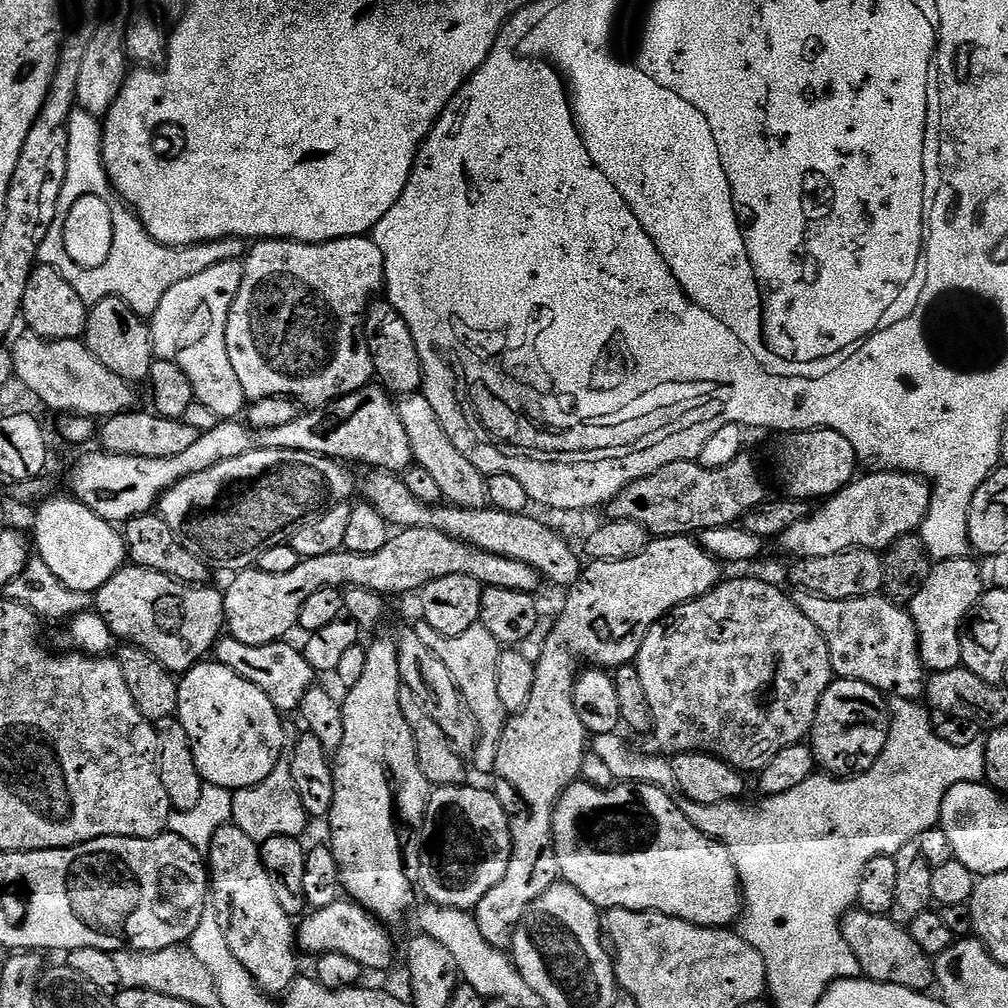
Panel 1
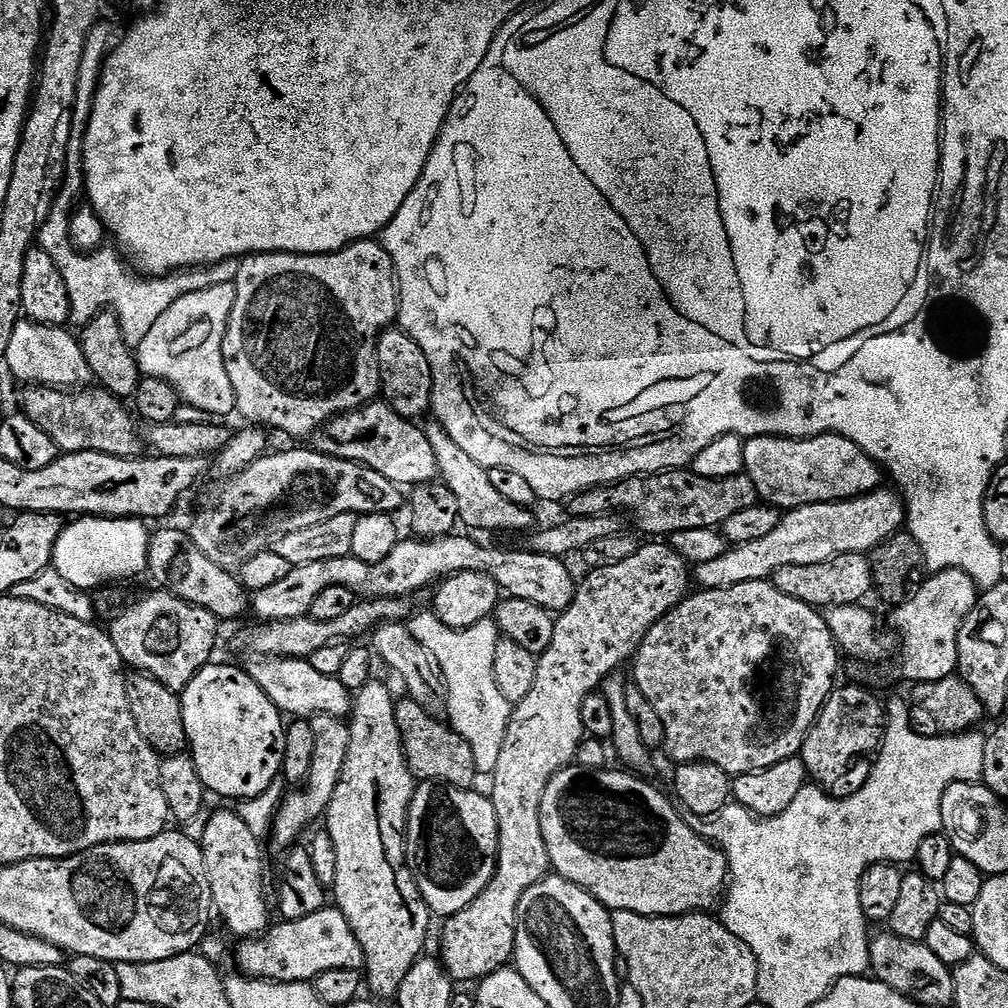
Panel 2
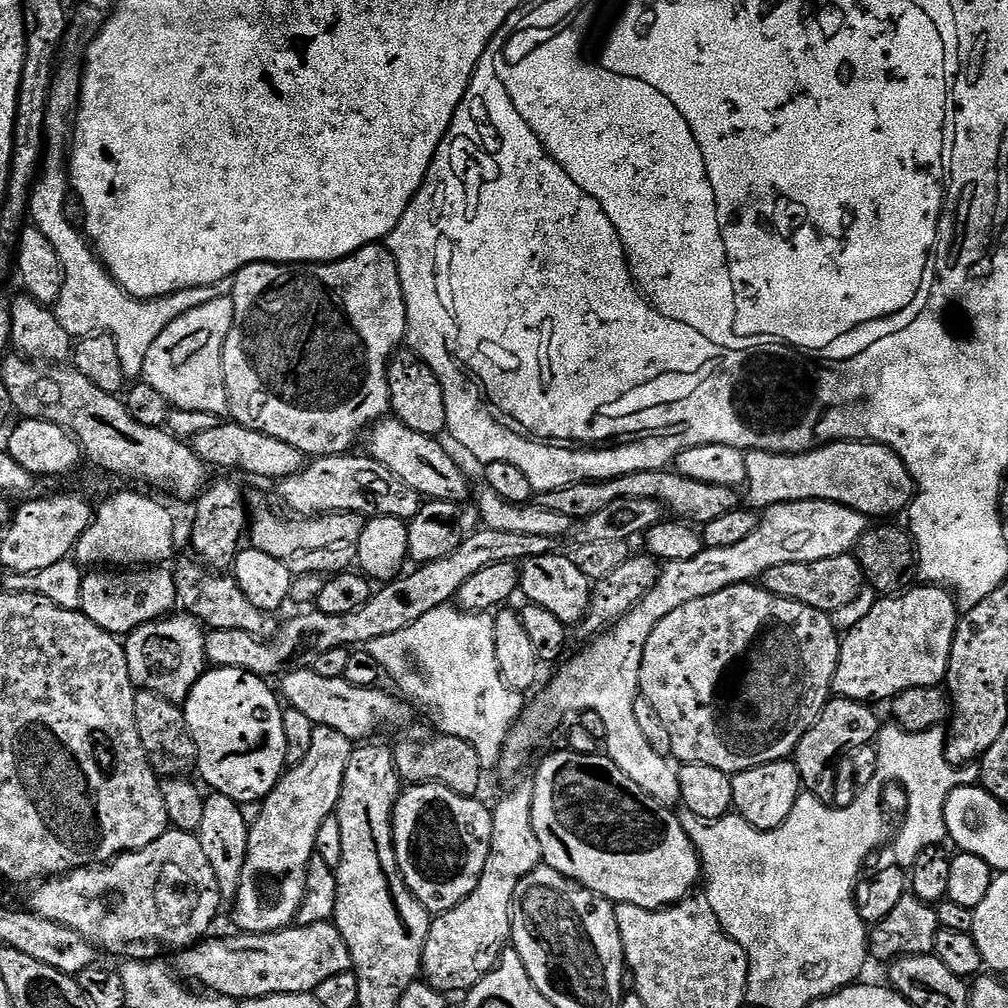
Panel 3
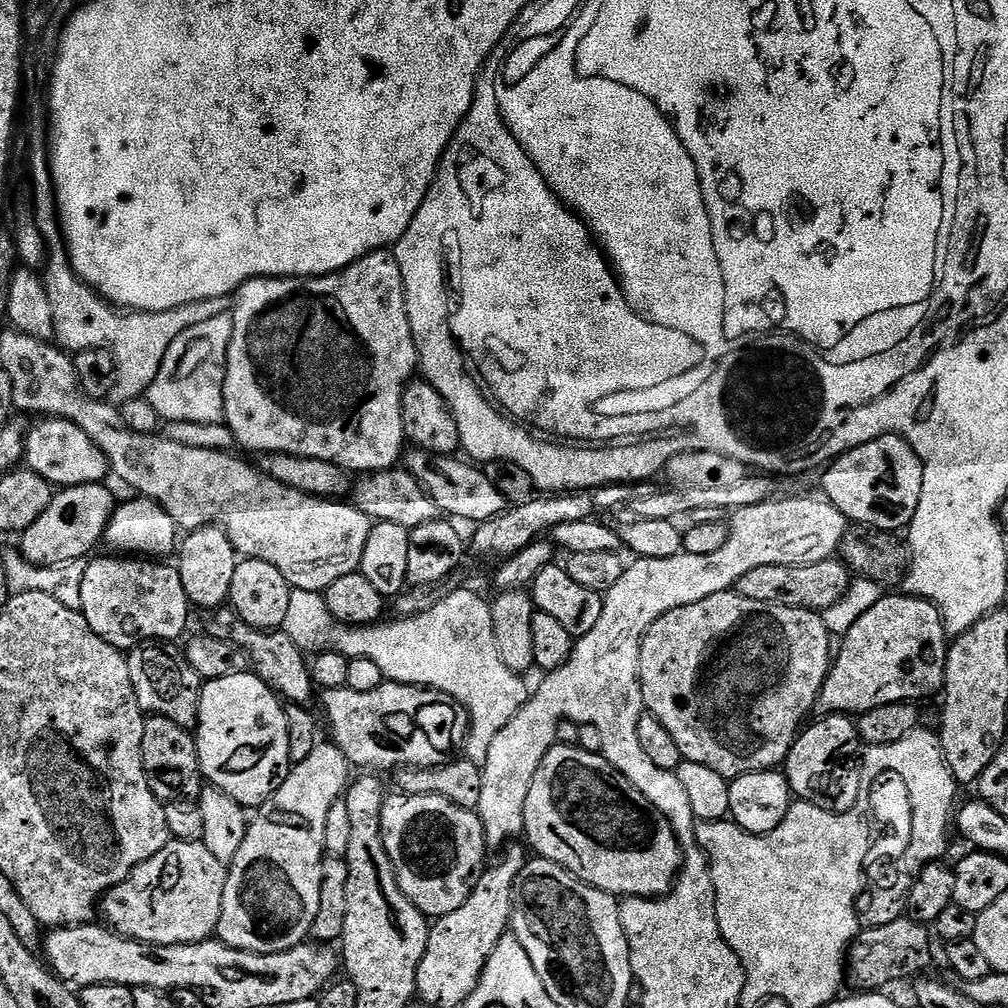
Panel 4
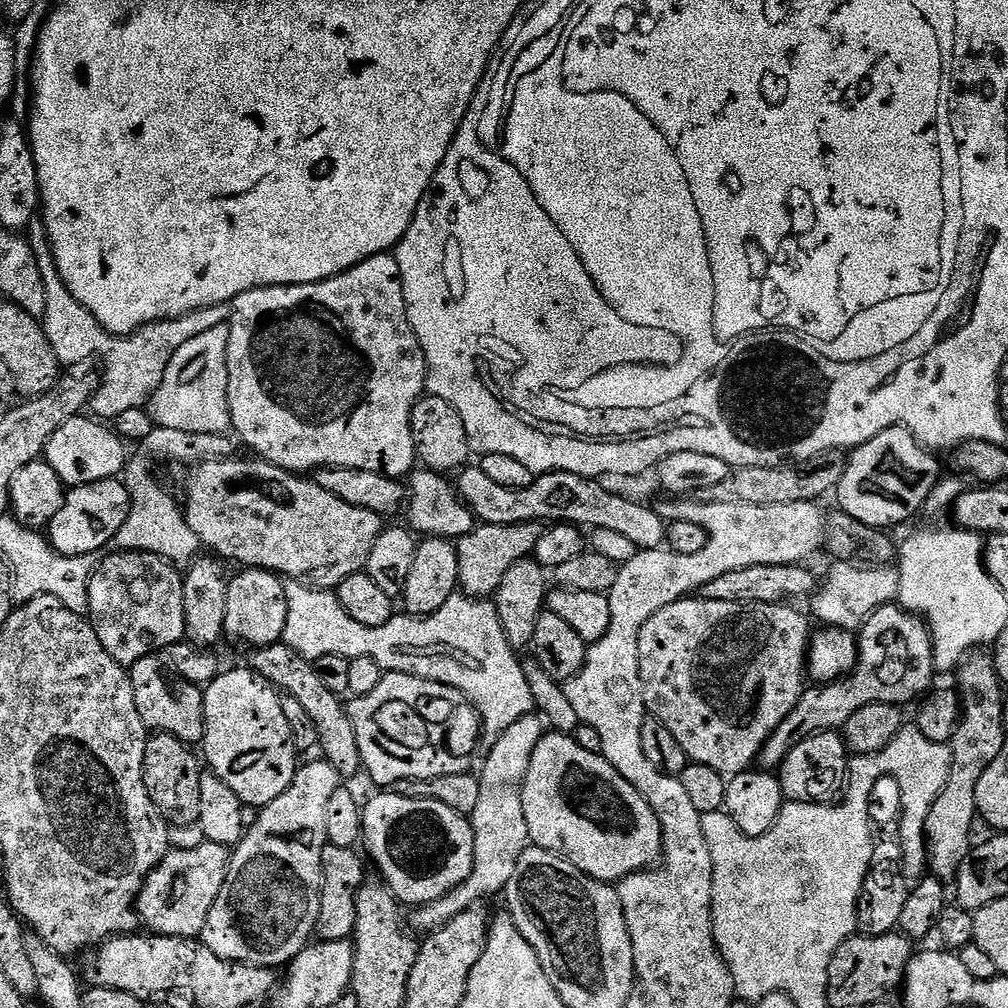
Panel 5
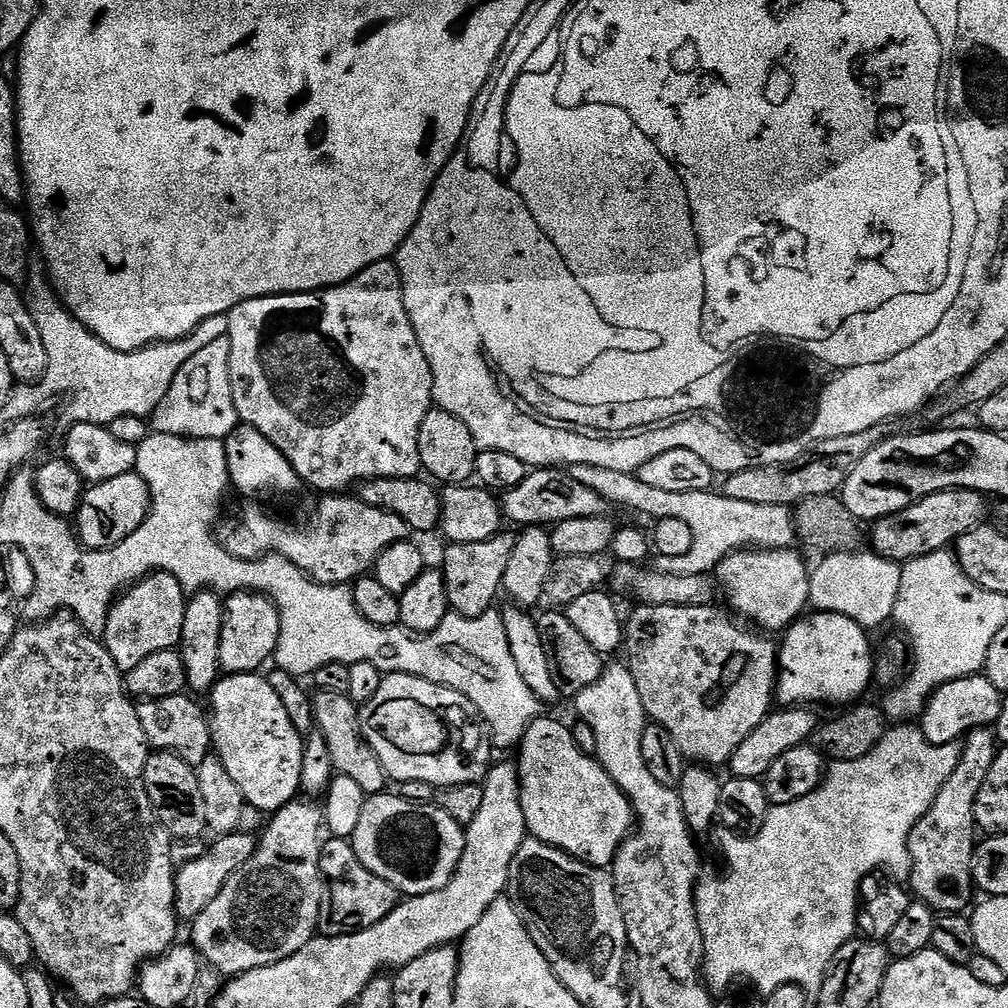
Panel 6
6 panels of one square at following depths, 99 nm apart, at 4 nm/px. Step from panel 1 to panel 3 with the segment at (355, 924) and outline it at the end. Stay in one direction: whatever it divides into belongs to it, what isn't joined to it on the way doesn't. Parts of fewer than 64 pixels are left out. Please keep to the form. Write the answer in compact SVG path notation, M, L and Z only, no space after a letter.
M332 922L300 924L261 936L235 935L225 940L208 938L183 949L174 963L175 971L185 981L197 980L201 984L199 987L209 993L243 1002L278 994L312 994L326 978L354 968L346 938L342 938Z

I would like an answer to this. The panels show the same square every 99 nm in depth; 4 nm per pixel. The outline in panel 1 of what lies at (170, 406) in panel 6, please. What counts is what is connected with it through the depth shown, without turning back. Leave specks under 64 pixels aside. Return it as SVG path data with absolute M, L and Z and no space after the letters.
M241 261L218 262L210 270L186 278L186 282L178 282L178 286L170 286L158 310L150 317L153 353L178 366L178 370L190 378L199 407L209 408L216 418L236 418L246 408L242 385L238 383L238 374L234 374L226 350L228 315L243 281Z

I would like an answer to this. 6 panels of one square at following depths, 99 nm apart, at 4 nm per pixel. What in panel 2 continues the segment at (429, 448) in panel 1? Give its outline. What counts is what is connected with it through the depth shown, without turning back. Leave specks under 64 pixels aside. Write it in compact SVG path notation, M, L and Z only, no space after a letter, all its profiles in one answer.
M429 424L426 431L430 446L434 448L434 458L438 458L439 479L450 490L450 494L454 494L454 499L458 502L460 524L463 527L477 528L480 532L525 531L524 533L537 527L536 520L532 517L532 508L514 506L514 502L502 498L494 482L490 482L489 469L474 462L474 458L470 458L470 454L466 454L466 450L462 450L462 446L458 446L458 442L454 442L454 438L450 438L450 434L446 434L446 430L440 424Z

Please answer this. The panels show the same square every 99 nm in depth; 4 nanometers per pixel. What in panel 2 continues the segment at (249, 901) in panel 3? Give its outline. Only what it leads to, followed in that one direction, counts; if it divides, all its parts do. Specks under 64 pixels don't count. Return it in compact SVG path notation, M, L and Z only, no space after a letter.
M315 715L311 717L311 729L314 730L314 759L311 763L311 774L308 776L306 786L297 787L289 791L272 823L270 843L279 850L287 850L297 843L296 840L308 828L311 820L316 820L325 815L334 798L334 790L344 772L346 753L352 736L349 734L349 723L341 717L332 715Z

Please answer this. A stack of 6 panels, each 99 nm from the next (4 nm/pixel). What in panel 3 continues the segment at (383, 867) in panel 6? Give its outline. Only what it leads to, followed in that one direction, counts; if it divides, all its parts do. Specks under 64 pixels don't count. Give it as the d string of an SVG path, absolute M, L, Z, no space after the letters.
M414 784L405 787L399 798L396 799L394 806L394 814L392 815L392 837L394 838L394 850L398 858L398 866L402 878L406 882L406 886L418 898L418 902L430 914L439 914L441 912L449 912L454 910L471 894L478 885L482 874L486 870L486 858L490 858L490 842L492 841L492 808L484 805L480 798L471 796L463 796L462 794L454 794L454 790L450 790L441 784Z

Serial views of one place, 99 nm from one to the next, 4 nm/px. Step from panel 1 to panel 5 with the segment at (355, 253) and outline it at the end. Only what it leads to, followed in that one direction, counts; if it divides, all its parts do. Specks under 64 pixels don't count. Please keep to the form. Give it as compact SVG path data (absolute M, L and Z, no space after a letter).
M381 254L363 260L358 266L346 270L329 280L313 284L287 284L277 288L255 288L243 292L231 301L232 319L228 321L228 413L232 419L231 431L240 435L240 440L268 464L287 472L312 474L321 468L353 468L367 472L380 472L383 476L404 478L417 467L414 450L414 434L410 430L412 411L425 395L428 382L428 363L419 338L408 321L406 302L402 290L402 274L398 270L395 255Z

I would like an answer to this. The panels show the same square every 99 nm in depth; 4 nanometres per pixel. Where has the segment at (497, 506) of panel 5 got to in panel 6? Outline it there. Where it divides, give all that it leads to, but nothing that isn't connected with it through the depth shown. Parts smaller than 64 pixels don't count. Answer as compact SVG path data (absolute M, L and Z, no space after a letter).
M549 466L529 471L528 476L518 486L511 488L509 492L499 497L502 516L505 521L512 524L520 524L521 529L539 528L541 526L555 526L562 522L570 522L570 518L594 518L595 516L608 516L610 505L602 498L602 494L594 494L590 486L582 486L573 478L571 471L560 466Z

